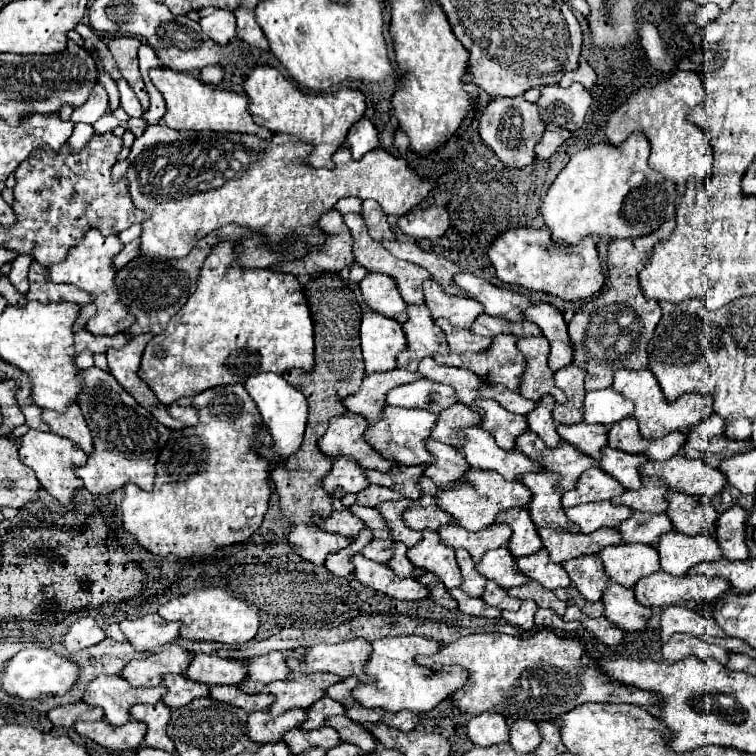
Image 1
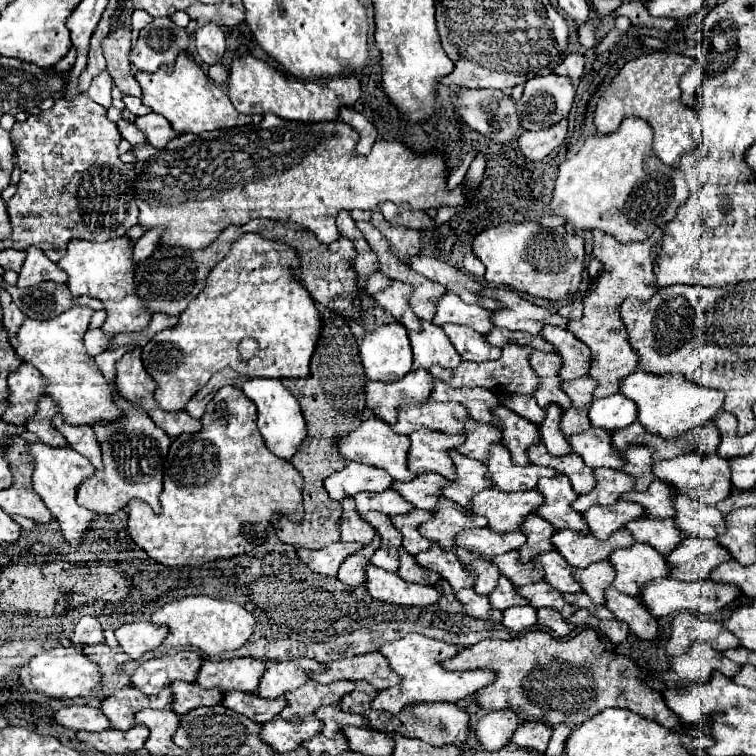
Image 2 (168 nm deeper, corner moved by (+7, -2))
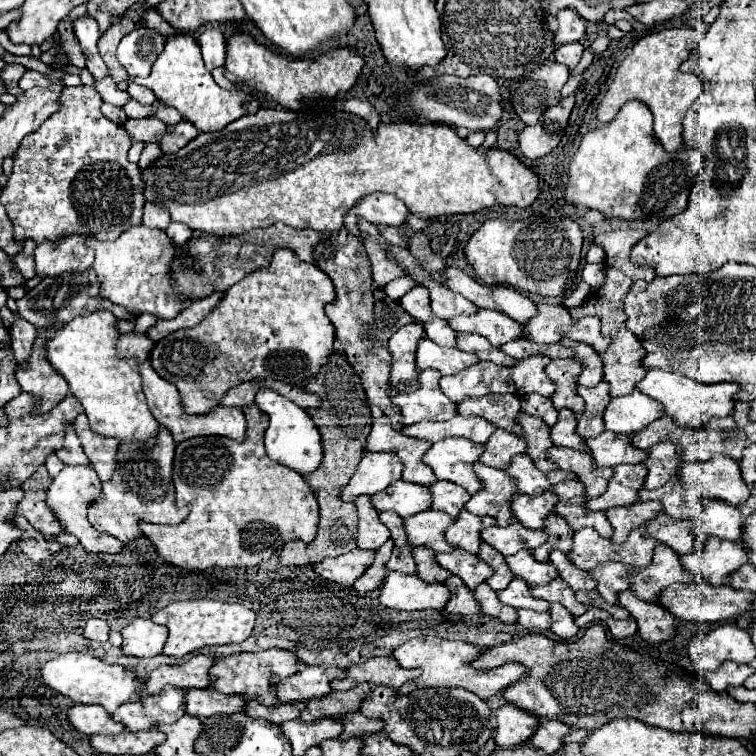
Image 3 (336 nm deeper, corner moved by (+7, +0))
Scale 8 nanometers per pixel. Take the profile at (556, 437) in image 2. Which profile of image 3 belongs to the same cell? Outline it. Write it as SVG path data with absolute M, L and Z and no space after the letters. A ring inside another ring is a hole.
M561 410L557 424L551 428L551 440L555 446L567 446L579 452L589 452L585 440L575 432L577 430L577 416L571 410Z

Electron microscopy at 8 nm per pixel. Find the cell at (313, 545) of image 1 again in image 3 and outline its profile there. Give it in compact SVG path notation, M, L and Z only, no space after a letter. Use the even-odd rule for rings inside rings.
M357 548L337 558L325 558L323 562L315 564L313 570L325 580L337 582L341 586L353 586L353 582L371 566L373 558L375 558L373 550Z

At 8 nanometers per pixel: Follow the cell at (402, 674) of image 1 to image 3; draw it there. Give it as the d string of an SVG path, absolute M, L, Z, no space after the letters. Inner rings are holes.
M413 638L405 642L403 646L395 648L393 658L403 666L403 668L421 668L423 674L415 678L417 688L465 688L473 694L479 694L483 700L501 694L505 688L511 684L525 680L527 670L525 666L519 664L505 664L501 668L493 670L477 670L469 662L477 660L481 656L481 648L469 644L469 642L455 642L455 640L443 640L443 638Z

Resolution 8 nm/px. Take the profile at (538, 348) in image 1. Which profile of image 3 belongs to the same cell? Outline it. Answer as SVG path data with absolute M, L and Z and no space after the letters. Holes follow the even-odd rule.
M575 358L553 360L547 366L547 376L557 384L557 390L551 396L557 410L569 408L575 414L581 414L585 410L583 398L577 394L577 376L581 374L581 370L583 370L583 366Z

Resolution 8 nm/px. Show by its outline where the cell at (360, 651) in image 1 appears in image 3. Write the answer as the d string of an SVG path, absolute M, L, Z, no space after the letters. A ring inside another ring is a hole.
M371 658L359 666L351 666L347 670L345 680L333 680L331 688L333 690L349 690L361 682L369 682L373 686L391 686L391 688L401 688L405 682L417 678L421 670L407 670L397 664L395 658Z

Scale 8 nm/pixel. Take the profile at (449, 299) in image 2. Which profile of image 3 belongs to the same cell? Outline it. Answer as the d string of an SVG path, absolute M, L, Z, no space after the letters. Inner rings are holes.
M479 310L473 316L457 316L449 320L449 324L457 332L477 332L485 336L495 348L525 336L525 330L521 324L517 324L513 318L495 310Z

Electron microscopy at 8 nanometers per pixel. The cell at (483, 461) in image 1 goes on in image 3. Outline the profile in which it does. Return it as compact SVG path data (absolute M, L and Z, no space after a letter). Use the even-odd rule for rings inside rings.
M527 454L515 456L511 466L507 468L507 474L517 480L517 488L521 494L541 494L545 490L551 490L559 482L577 478L573 472L563 472L559 468L545 474L537 470L537 466L533 464L533 460Z

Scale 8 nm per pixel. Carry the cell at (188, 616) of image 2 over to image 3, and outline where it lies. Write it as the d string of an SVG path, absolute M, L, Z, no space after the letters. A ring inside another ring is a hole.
M185 600L169 604L167 608L153 614L151 620L161 626L167 626L169 630L163 654L181 658L203 646L219 646L219 644L233 644L247 640L255 626L255 612L245 608L243 604L227 604L217 600Z

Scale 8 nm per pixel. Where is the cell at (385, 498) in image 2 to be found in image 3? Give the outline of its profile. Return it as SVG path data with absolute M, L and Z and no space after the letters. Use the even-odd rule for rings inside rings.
M397 480L397 482L393 482L393 486L371 496L371 500L379 512L393 510L401 518L407 518L407 516L413 516L417 512L431 508L433 498L425 486L409 484L405 480Z

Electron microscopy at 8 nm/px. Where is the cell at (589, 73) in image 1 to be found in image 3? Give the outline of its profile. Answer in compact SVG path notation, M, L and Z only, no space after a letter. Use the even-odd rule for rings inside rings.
M569 42L569 44L557 46L553 56L555 56L557 62L561 62L561 64L565 64L569 70L573 70L573 68L577 66L577 62L579 62L583 50L585 50L583 44L579 44L579 42Z

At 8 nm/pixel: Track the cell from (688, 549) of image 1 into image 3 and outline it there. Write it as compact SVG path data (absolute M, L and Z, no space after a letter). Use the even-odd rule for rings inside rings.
M711 536L705 542L703 552L681 556L681 562L697 580L721 586L729 584L729 574L733 574L737 566L747 564L749 558L745 554L745 546L741 546L739 540L729 542Z

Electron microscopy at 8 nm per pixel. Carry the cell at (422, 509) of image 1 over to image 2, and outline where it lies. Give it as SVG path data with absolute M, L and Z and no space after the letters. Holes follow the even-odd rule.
M441 496L437 510L433 512L433 518L427 524L421 524L419 532L421 536L441 544L441 548L455 550L453 536L473 526L479 526L479 528L487 526L487 520L475 512L469 512L467 508L461 508L459 504L447 500L445 496Z

